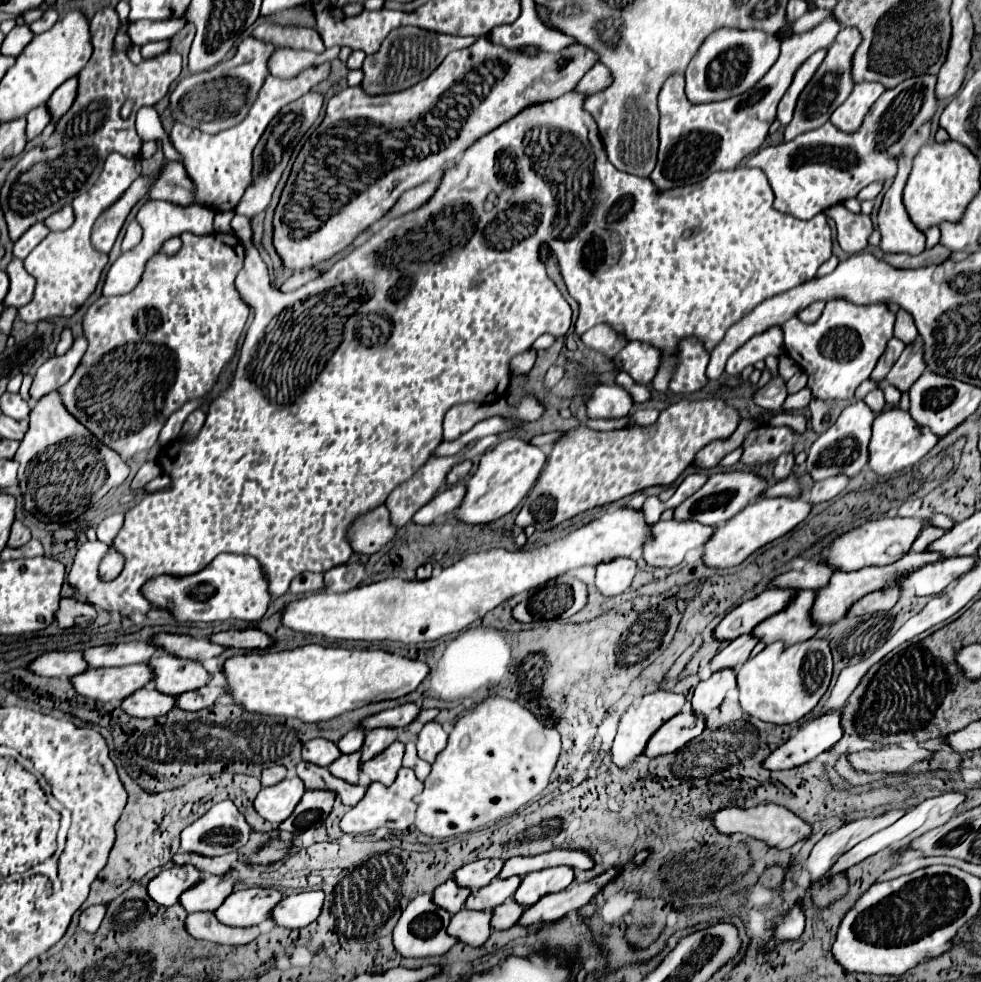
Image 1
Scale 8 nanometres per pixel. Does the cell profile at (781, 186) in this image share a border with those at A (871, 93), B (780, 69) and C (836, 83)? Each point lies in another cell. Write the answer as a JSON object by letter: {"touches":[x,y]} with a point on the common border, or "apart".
{"A":{"touches":[863,119]},"B":{"touches":[755,151]},"C":{"touches":[806,131]}}

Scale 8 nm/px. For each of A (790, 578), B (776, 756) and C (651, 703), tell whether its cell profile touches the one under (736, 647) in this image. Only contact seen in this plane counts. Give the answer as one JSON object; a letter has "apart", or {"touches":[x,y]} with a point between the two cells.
{"A":"apart","B":"apart","C":"apart"}

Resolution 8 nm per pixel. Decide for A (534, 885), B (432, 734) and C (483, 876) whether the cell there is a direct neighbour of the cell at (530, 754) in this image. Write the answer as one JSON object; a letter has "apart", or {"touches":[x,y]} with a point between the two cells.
{"A":"apart","B":{"touches":[440,750]},"C":"apart"}

